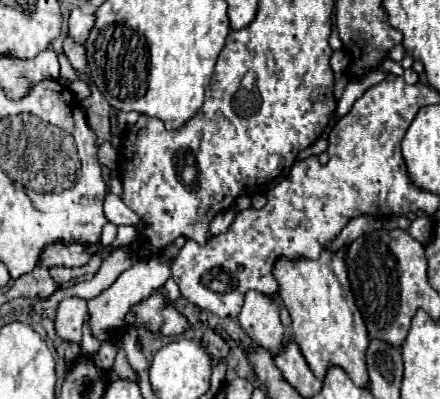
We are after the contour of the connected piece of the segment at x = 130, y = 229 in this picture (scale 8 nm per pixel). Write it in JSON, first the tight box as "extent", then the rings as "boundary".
{"extent":[113,225,137,248],"boundary":[[[119,225],[117,229],[117,238],[115,238],[113,246],[115,246],[115,248],[127,246],[127,244],[131,244],[135,238],[137,238],[137,228],[133,225]]]}

